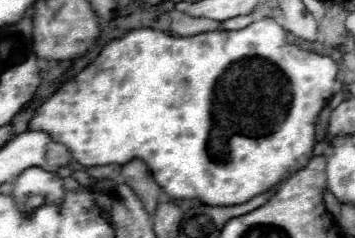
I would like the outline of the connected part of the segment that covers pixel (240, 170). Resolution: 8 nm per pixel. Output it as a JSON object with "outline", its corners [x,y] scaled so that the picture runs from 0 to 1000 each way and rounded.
{"outline":[[[741,76],[730,92],[701,101],[685,126],[662,126],[662,134],[611,126],[611,134],[572,134],[572,143],[527,151],[527,160],[425,126],[425,118],[392,118],[392,126],[369,126],[341,168],[307,176],[262,269],[251,269],[206,345],[189,345],[183,361],[172,361],[172,378],[161,395],[149,395],[104,462],[82,538],[127,546],[132,563],[144,563],[144,580],[155,597],[183,605],[194,622],[194,639],[206,647],[206,664],[239,706],[301,697],[301,689],[358,689],[363,672],[392,664],[420,697],[437,765],[465,798],[465,815],[482,840],[561,832],[572,857],[589,857],[589,866],[656,866],[656,857],[701,849],[701,832],[741,815],[746,798],[769,798],[769,782],[786,782],[792,765],[803,765],[803,748],[814,748],[814,731],[825,731],[831,714],[848,714],[848,697],[865,697],[865,681],[882,655],[887,597],[893,597],[887,513],[893,513],[893,487],[910,462],[915,429],[944,387],[938,361],[944,361],[949,303],[955,303],[955,286],[932,235],[854,210],[837,185],[808,176],[803,126],[769,76]]]}

